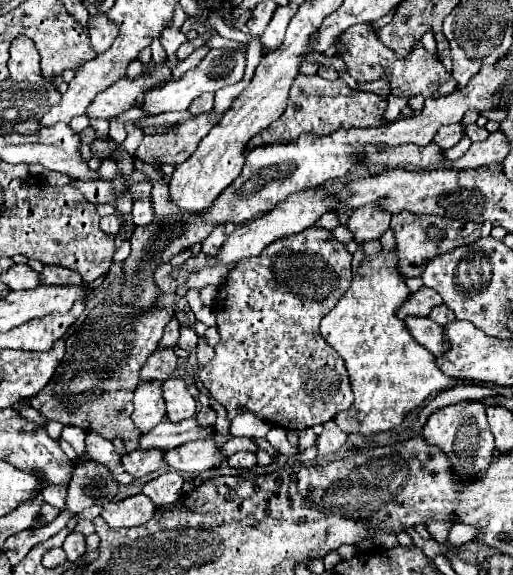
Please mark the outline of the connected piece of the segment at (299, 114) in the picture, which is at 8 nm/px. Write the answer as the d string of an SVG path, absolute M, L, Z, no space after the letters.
M296 76L290 88L290 100L286 112L270 124L264 132L254 136L248 148L256 144L270 144L270 142L286 142L294 140L294 136L302 136L302 132L316 132L318 136L326 136L336 130L350 130L350 128L374 128L374 124L390 124L384 120L386 112L386 96L378 96L374 92L356 92L344 80L326 80L316 76Z

